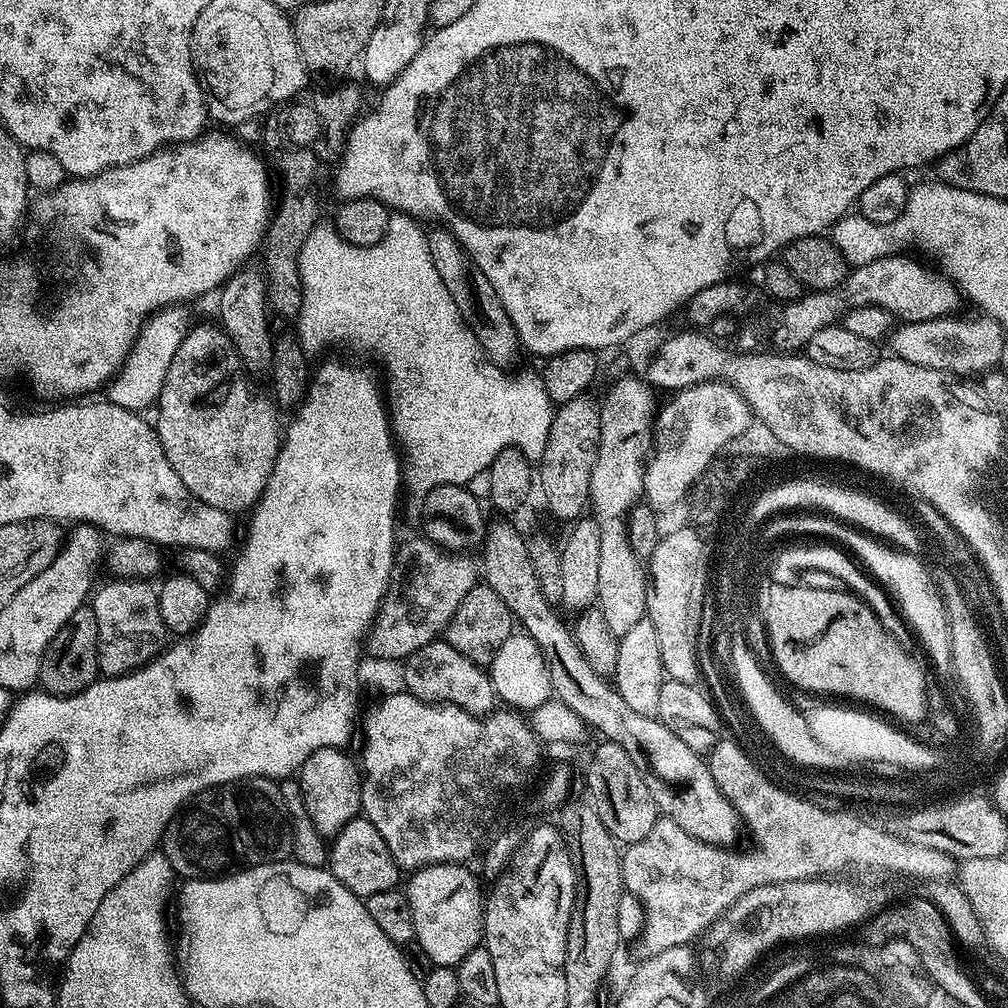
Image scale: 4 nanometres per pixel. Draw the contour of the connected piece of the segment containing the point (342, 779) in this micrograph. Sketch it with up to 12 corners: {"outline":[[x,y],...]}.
{"outline":[[344,748],[314,750],[298,773],[325,838],[361,815],[362,769]]}

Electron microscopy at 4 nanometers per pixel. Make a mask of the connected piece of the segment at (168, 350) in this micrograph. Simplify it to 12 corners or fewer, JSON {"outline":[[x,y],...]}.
{"outline":[[187,307],[142,322],[106,394],[142,412],[159,399],[190,327]]}

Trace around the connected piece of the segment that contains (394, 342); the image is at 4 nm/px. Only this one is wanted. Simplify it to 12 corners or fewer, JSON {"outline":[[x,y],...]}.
{"outline":[[424,228],[302,242],[298,339],[377,348],[416,484],[538,462],[539,371],[493,364]]}

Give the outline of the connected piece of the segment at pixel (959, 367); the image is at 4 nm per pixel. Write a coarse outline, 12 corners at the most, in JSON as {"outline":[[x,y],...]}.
{"outline":[[992,315],[901,323],[891,355],[961,378],[995,369]]}

